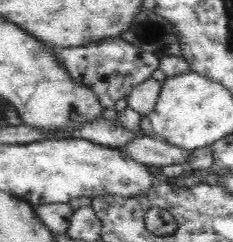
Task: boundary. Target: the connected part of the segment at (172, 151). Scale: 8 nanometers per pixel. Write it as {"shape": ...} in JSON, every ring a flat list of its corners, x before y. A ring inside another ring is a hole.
{"shape":[[138,135,129,143,122,145,119,150,126,152,140,164,154,166,170,166,170,164,183,164,188,160,191,151,171,145,162,139,154,136]]}

